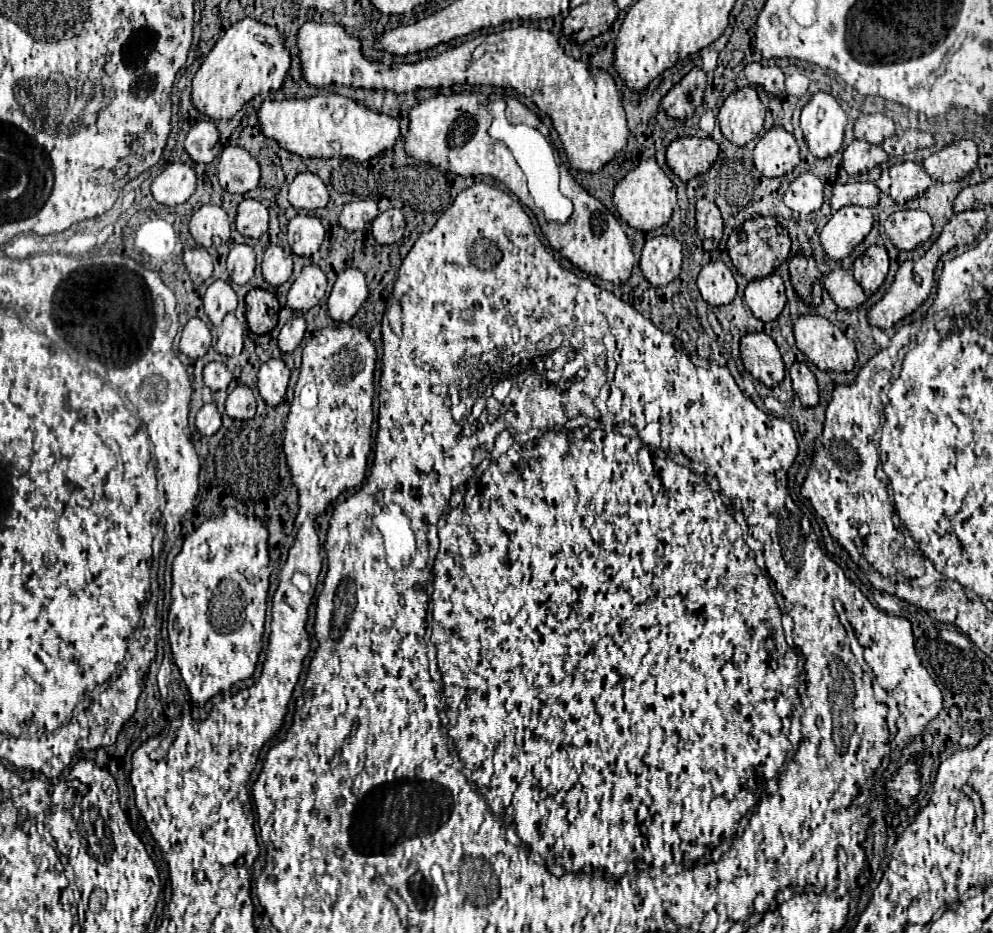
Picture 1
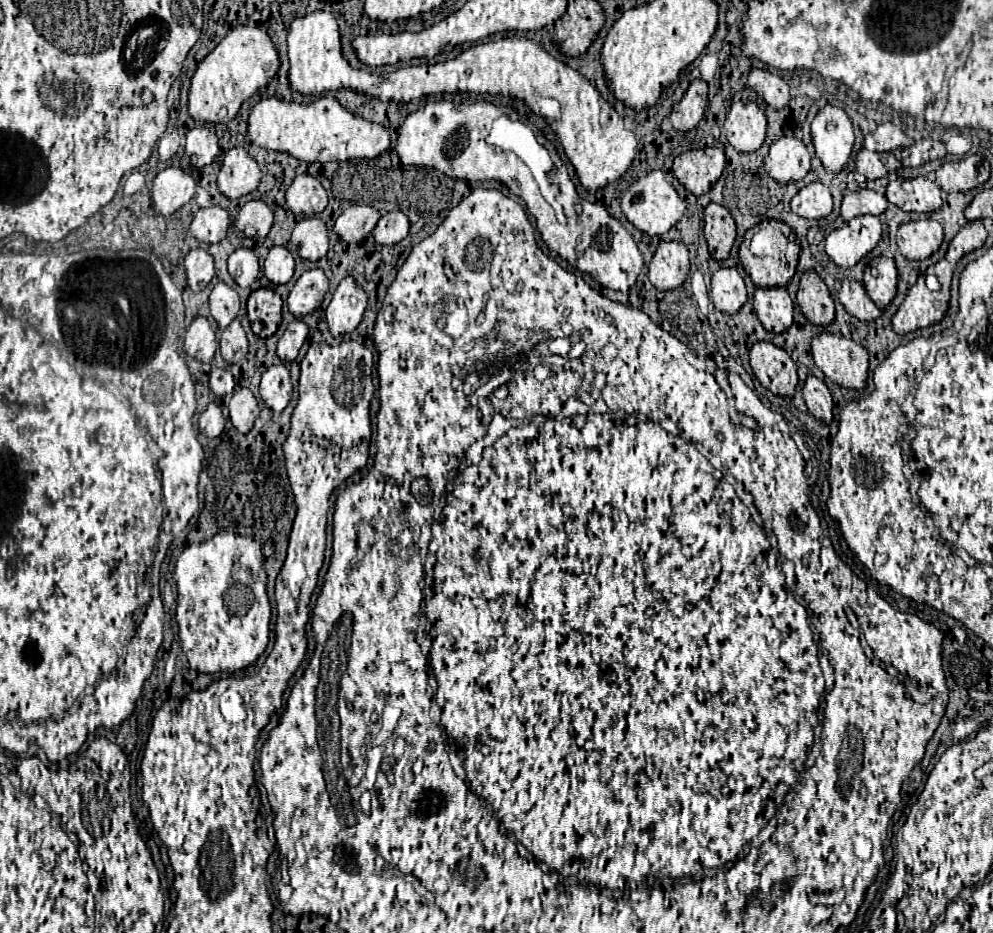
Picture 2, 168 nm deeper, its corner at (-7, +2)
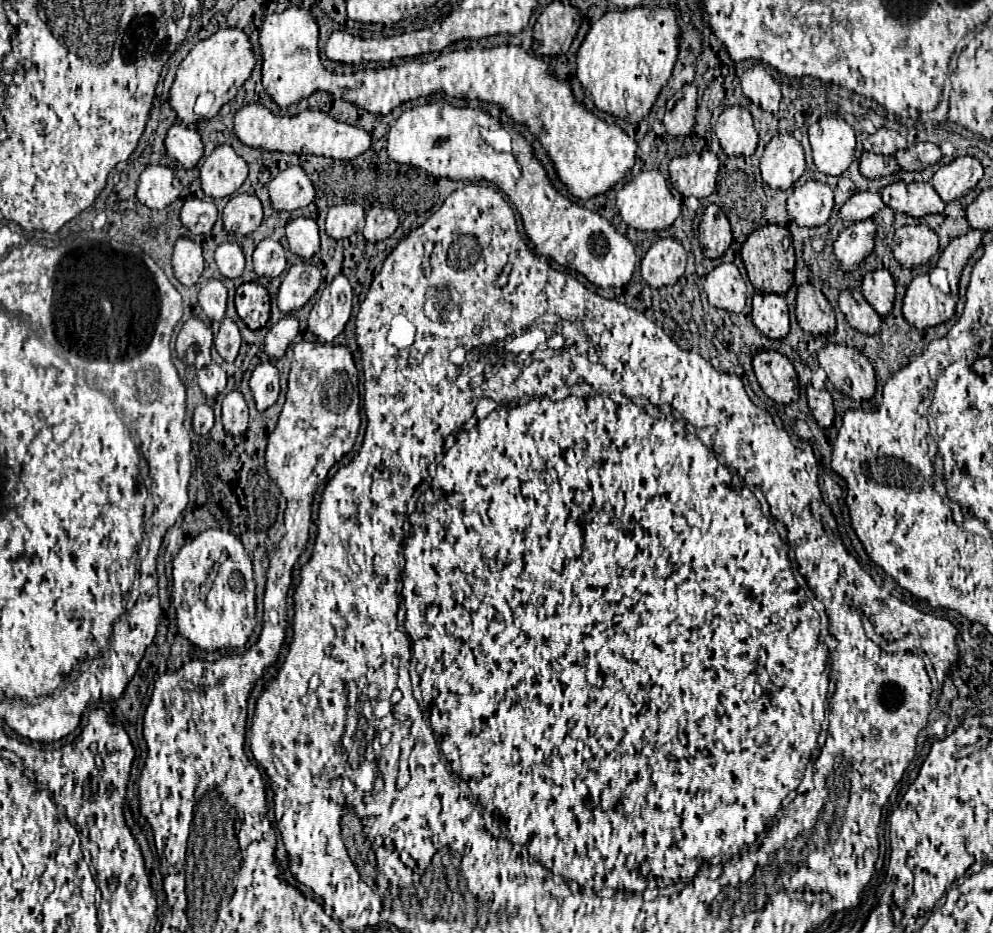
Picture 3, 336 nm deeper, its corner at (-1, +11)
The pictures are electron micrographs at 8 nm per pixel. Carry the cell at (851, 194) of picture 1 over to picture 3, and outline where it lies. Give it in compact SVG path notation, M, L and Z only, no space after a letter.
M859 192L859 194L853 194L841 206L841 218L847 222L867 220L867 218L873 218L881 208L885 208L885 204L877 192Z

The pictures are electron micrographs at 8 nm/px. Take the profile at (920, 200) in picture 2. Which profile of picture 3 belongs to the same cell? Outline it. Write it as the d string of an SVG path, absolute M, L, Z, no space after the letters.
M927 182L891 184L891 186L883 188L881 198L889 208L909 214L913 218L937 214L937 212L943 212L943 208L945 208L939 194Z

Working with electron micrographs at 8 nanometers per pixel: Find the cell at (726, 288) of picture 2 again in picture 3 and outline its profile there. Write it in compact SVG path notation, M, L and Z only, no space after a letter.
M719 264L707 274L703 290L709 304L727 312L743 312L747 288L735 264Z

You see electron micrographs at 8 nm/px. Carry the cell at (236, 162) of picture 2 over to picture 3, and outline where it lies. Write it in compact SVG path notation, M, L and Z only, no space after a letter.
M217 146L201 166L201 190L209 198L231 196L247 178L247 162L231 146Z

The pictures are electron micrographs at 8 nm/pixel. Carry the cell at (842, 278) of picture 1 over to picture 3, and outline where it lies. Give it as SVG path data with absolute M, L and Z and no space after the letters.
M843 290L839 296L839 308L845 314L851 328L869 336L881 330L879 314L869 306L869 302L859 290Z

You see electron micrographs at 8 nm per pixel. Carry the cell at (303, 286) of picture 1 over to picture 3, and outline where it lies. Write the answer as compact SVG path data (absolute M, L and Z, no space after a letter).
M301 262L289 268L287 276L283 278L277 294L277 306L283 314L291 314L305 306L309 298L319 290L321 272L311 262Z

